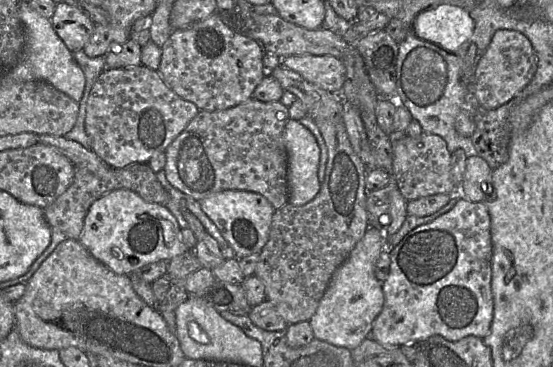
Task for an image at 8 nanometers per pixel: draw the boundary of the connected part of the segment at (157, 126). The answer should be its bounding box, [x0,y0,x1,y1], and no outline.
[85,65,199,168]

